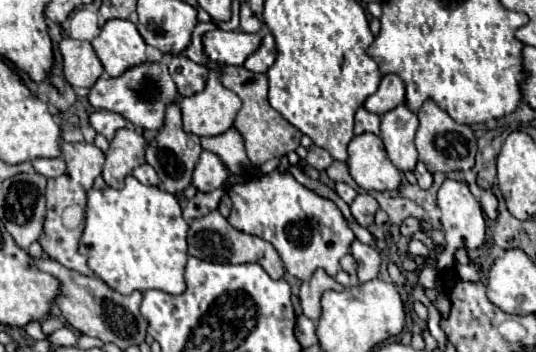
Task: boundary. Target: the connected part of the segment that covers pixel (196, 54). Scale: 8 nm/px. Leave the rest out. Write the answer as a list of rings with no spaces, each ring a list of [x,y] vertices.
[[[199,22],[193,30],[192,33],[192,44],[184,50],[184,54],[190,58],[190,60],[194,60],[194,62],[198,62],[198,64],[206,64],[206,66],[212,66],[212,62],[208,60],[208,58],[204,58],[204,54],[202,54],[202,35],[207,32],[217,28],[217,25],[213,22],[201,23]]]

